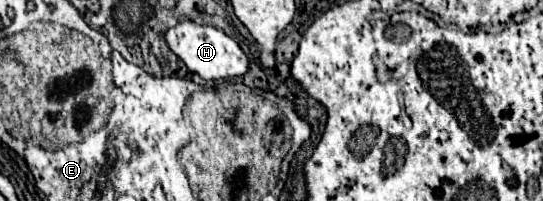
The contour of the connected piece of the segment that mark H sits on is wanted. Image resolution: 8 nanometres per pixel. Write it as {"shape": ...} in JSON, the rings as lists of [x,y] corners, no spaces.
{"shape":[[[182,19],[174,27],[164,31],[164,39],[166,39],[170,51],[176,53],[186,63],[188,69],[192,73],[198,73],[206,81],[238,77],[238,75],[244,75],[250,69],[250,59],[242,51],[242,47],[232,37],[228,37],[224,31],[220,31],[216,27],[196,25],[190,19]]]}

